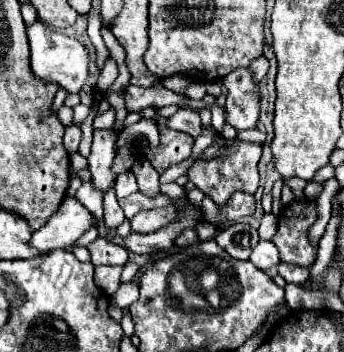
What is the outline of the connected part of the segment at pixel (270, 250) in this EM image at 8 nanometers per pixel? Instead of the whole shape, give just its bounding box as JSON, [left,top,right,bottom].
[249,240,281,270]

